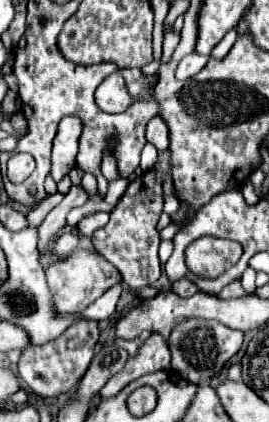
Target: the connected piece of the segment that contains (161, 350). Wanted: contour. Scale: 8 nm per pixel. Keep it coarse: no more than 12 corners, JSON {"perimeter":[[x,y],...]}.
{"perimeter":[[152,334],[100,390],[118,394],[132,380],[170,368],[170,350]]}

